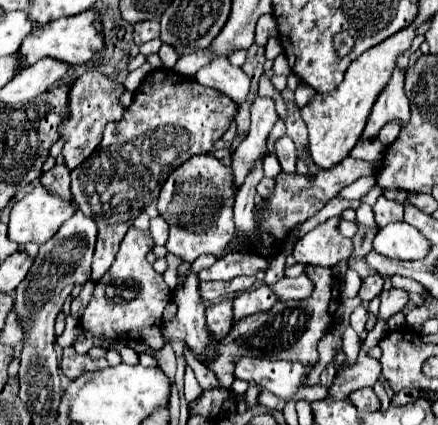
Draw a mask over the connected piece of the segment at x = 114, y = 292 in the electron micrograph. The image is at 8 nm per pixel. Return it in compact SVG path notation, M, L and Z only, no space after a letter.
M134 226L128 230L114 264L98 280L94 296L84 310L80 322L86 332L106 340L142 340L154 350L160 350L164 346L160 334L162 312L172 300L172 292L166 286L162 274L158 274L146 260L146 254L152 250L152 246L154 242L150 238L150 232L140 232Z

